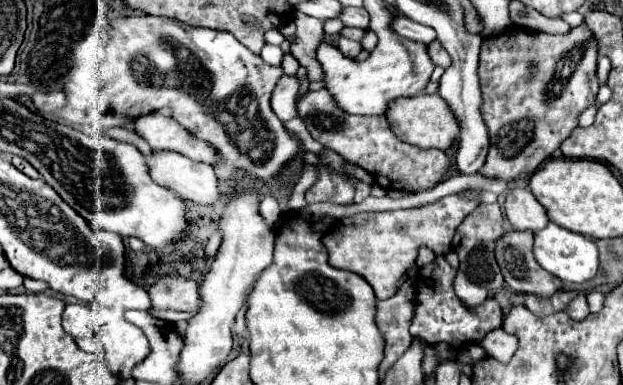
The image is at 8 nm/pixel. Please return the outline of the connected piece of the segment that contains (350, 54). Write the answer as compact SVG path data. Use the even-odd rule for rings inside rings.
M339 38L339 44L337 44L337 48L341 50L341 54L343 56L347 56L347 58L355 58L363 48L361 48L361 44L359 42L355 42L355 40L349 40L349 38Z

